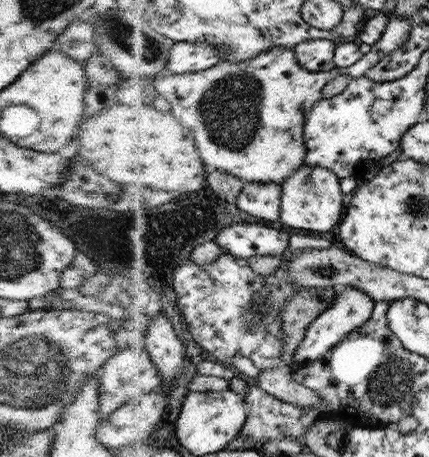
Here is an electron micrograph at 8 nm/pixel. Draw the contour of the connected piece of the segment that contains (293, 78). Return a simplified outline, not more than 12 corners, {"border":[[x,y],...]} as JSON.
{"border":[[388,20],[353,67],[311,71],[296,48],[144,83],[196,132],[210,170],[283,184],[339,74],[401,48]]}

